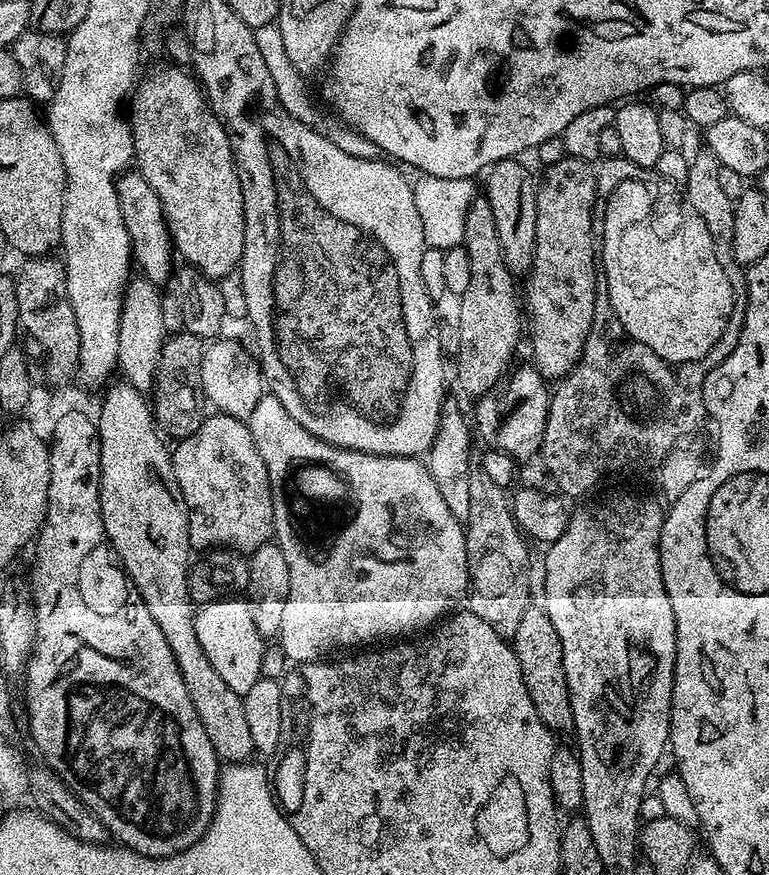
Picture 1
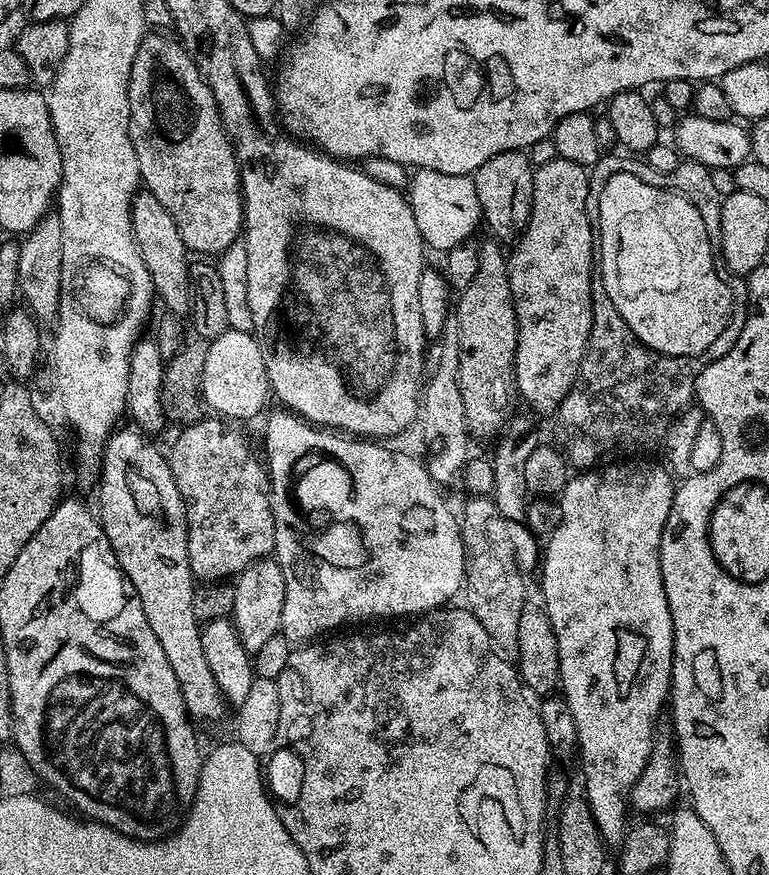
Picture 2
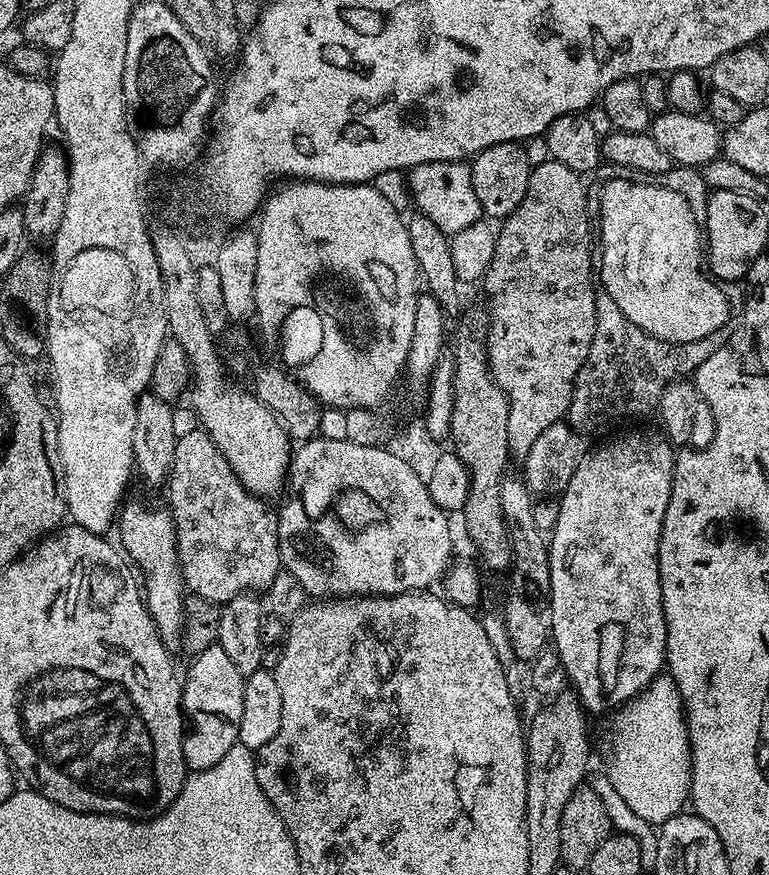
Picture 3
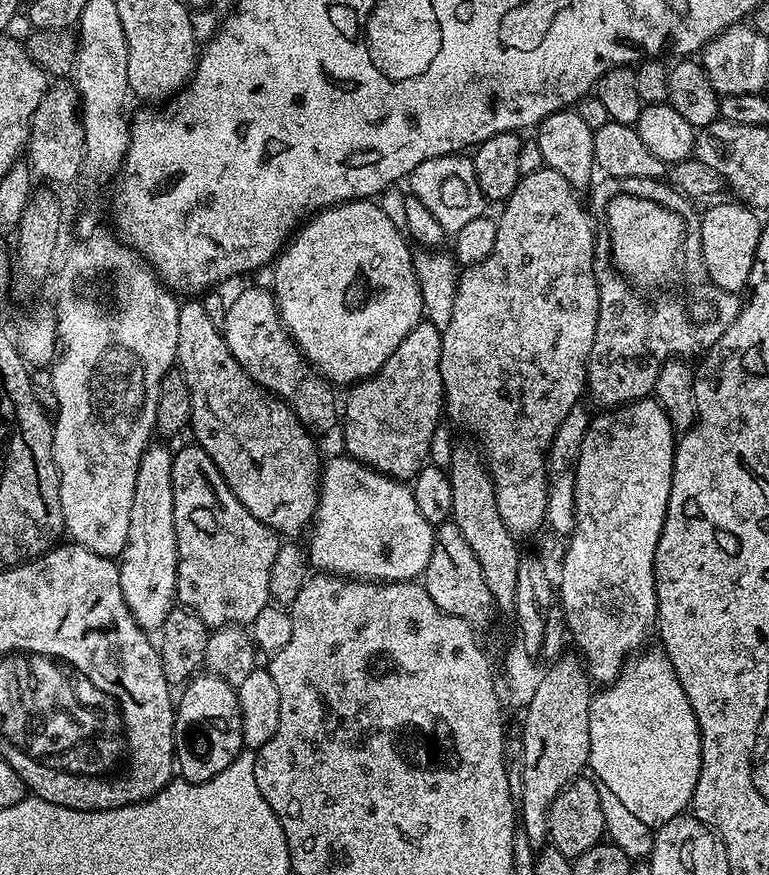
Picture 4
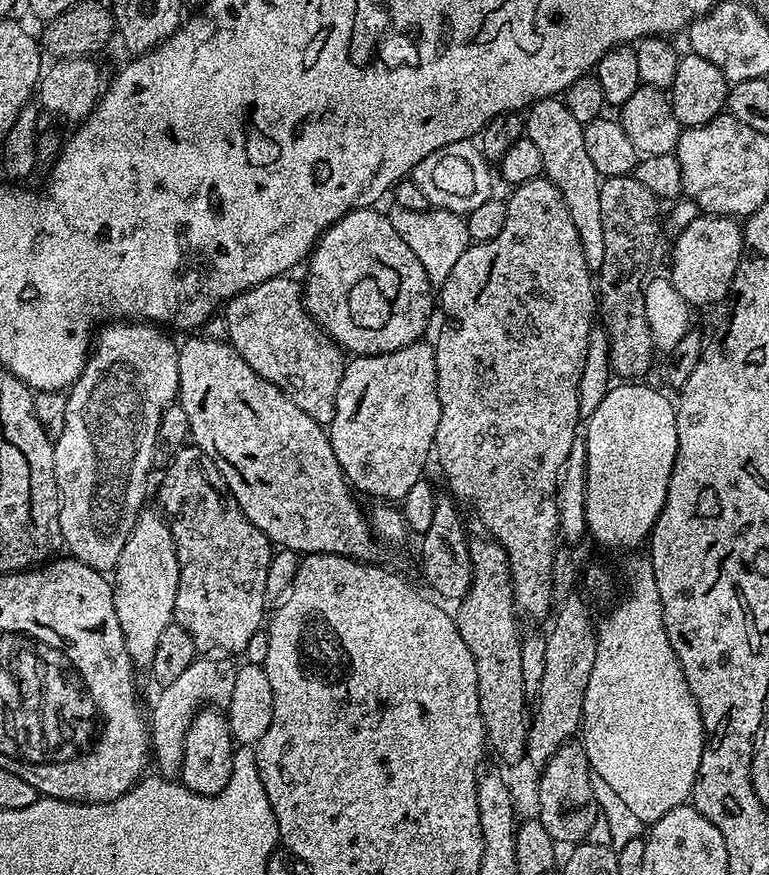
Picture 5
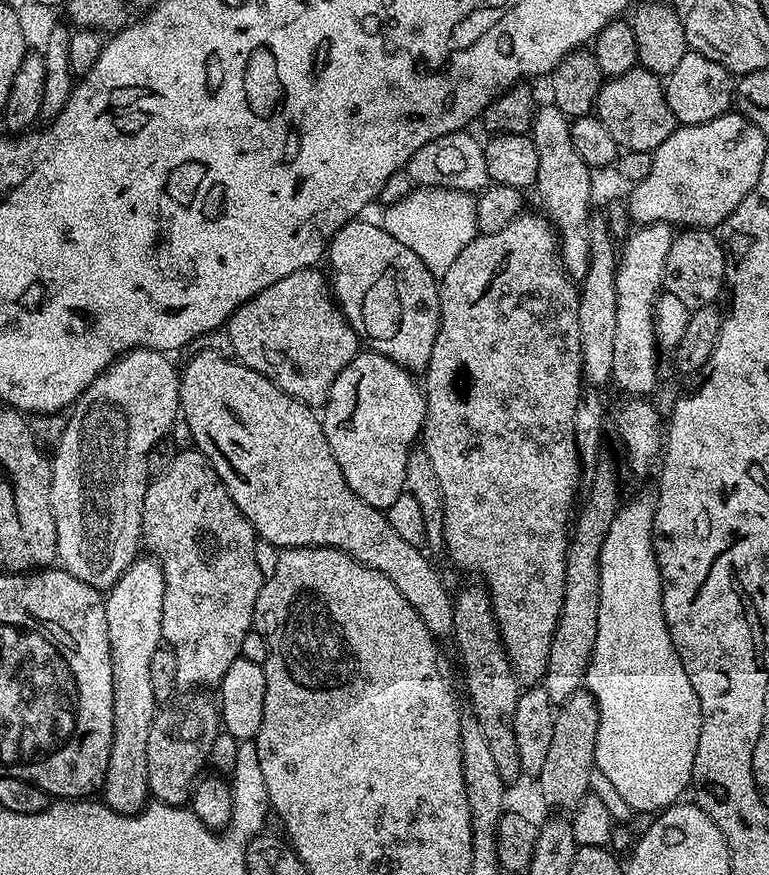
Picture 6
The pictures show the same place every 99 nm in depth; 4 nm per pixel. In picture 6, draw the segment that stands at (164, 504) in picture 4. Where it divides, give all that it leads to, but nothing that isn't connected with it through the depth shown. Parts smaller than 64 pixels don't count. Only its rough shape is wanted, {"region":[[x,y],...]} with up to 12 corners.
{"region":[[137,558],[107,589],[114,730],[103,803],[149,803],[164,575]]}

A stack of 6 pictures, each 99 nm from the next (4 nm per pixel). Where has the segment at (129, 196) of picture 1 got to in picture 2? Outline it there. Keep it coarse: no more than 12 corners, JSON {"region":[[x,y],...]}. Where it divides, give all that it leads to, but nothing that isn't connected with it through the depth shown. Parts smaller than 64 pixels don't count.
{"region":[[158,198],[132,200],[131,226],[155,293],[188,307],[190,254]]}

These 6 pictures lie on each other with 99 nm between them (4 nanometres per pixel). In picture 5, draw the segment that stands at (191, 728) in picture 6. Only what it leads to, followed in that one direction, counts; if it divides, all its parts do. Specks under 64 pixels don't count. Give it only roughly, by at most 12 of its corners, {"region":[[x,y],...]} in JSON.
{"region":[[197,658],[157,691],[150,756],[179,777],[190,722],[226,706],[236,668]]}

